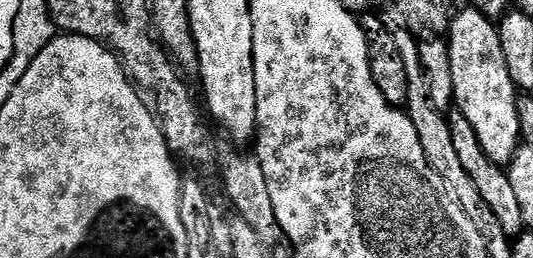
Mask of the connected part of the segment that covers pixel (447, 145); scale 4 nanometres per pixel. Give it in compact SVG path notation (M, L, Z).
M403 59L405 62L406 74L409 78L409 95L405 106L406 112L413 127L417 130L417 137L421 142L422 153L426 161L443 178L448 188L455 196L462 210L469 215L470 222L477 227L477 231L482 235L483 241L488 241L491 237L506 237L505 232L494 215L489 209L481 194L477 191L474 181L467 175L461 161L456 154L451 129L448 118L442 110L439 110L433 104L433 98L430 97L429 85L425 81L423 68L420 65L420 59Z

